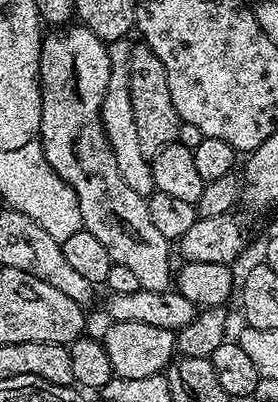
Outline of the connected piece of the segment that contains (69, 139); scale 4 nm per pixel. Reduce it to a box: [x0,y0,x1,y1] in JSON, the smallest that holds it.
[39,24,175,290]

